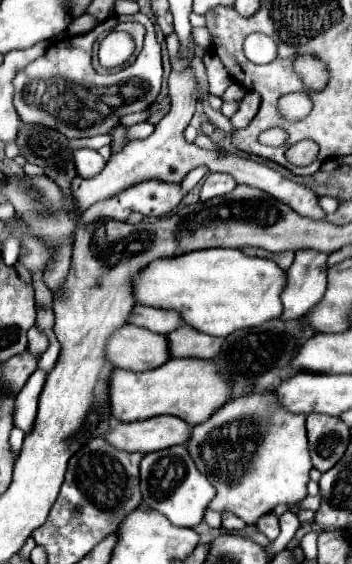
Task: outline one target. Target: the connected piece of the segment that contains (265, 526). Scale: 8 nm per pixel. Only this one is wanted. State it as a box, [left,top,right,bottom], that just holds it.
[256,514,278,540]

